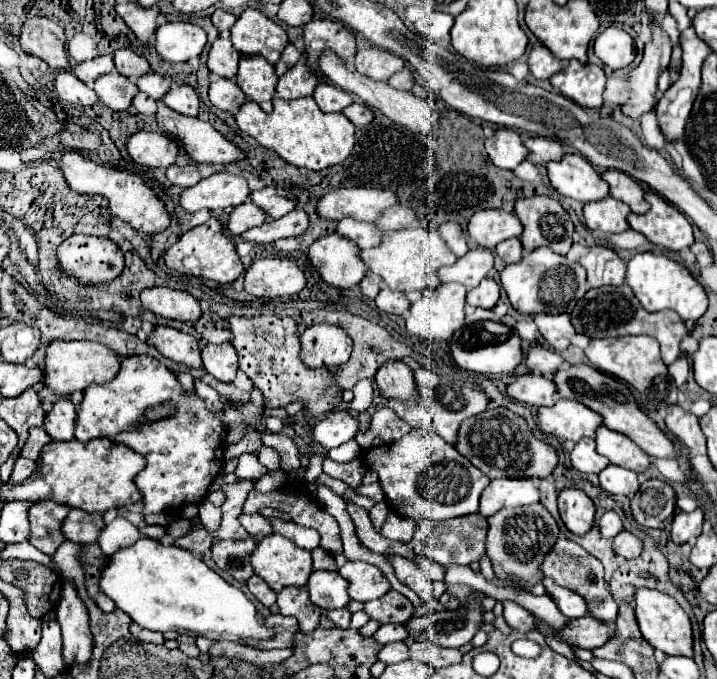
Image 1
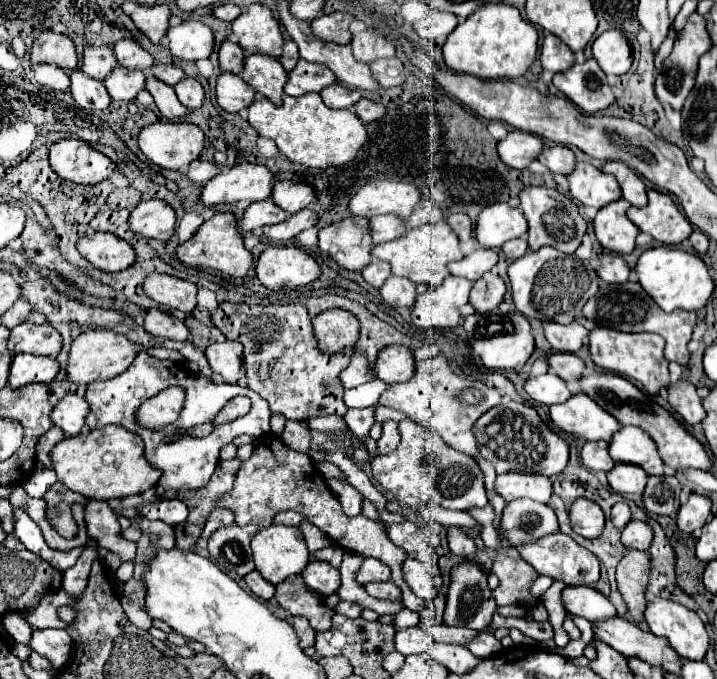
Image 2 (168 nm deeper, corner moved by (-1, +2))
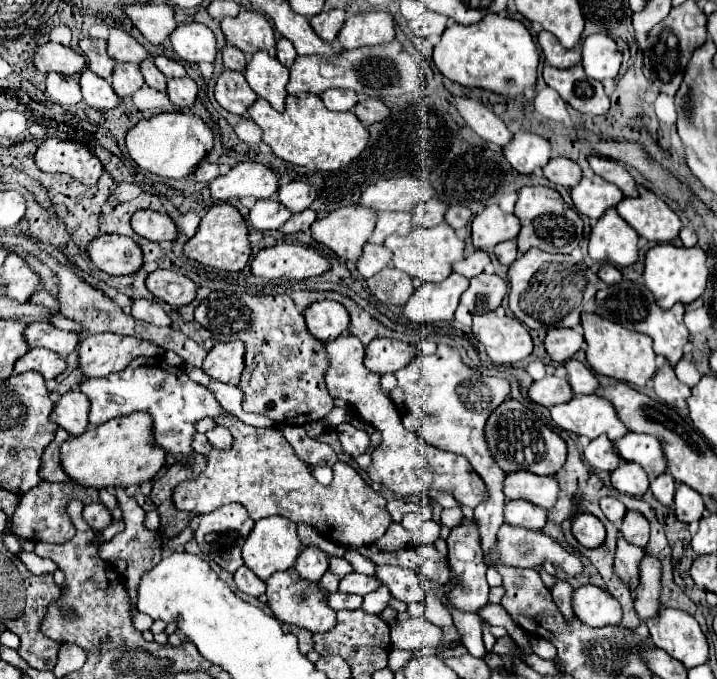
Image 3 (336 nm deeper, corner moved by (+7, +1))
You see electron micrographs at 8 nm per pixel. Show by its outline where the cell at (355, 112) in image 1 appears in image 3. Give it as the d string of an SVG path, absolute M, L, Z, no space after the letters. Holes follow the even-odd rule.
M361 98L353 112L365 126L381 122L389 116L389 108L379 98Z

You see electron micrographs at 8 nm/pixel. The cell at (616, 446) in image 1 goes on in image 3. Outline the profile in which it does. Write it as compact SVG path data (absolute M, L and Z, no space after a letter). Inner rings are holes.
M629 432L623 438L615 440L617 454L627 462L637 462L649 474L649 478L657 478L667 470L667 458L663 454L663 446L655 436Z

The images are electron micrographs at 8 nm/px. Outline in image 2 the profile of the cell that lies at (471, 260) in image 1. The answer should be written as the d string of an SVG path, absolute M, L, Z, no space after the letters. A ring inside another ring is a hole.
M477 249L471 255L465 255L461 261L449 265L451 275L465 277L469 281L477 281L483 273L491 271L497 265L497 251L493 249Z

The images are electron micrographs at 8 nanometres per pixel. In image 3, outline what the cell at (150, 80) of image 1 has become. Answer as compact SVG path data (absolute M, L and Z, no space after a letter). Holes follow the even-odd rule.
M157 56L157 58L155 58L155 64L157 64L157 68L159 68L167 78L179 78L179 76L185 76L185 74L187 74L187 72L185 72L185 66L183 66L181 62L171 60L171 58L167 58L167 56Z

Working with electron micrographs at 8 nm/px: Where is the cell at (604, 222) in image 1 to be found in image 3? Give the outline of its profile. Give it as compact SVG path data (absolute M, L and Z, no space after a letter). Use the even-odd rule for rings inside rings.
M609 208L593 226L589 236L589 256L617 268L631 266L639 260L639 234L619 218L615 208Z

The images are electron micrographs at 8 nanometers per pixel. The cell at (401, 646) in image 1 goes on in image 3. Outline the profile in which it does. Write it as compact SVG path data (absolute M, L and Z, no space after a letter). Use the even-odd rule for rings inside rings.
M409 618L405 622L395 620L391 624L391 642L395 648L401 650L417 650L423 646L439 646L441 644L441 628L435 626L431 620L423 618Z

